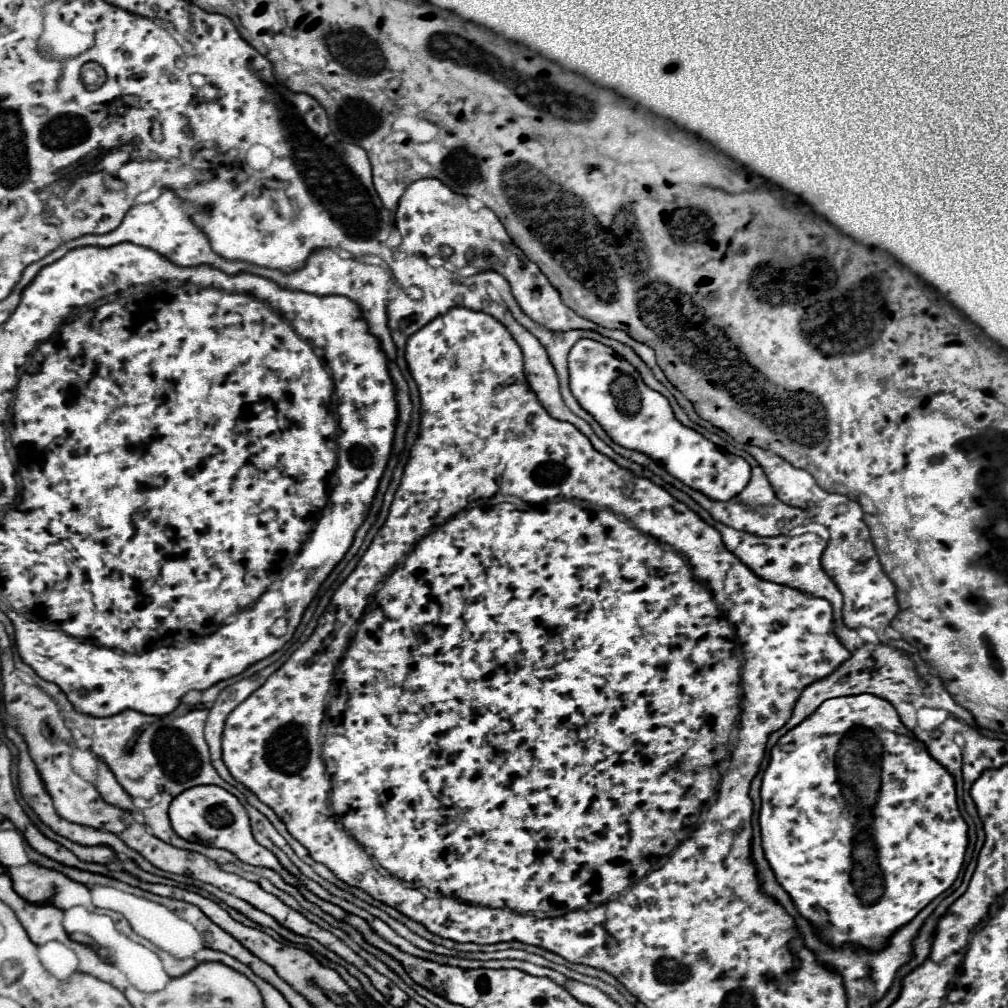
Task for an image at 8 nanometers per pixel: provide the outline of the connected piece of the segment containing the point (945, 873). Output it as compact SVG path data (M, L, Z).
M872 694L830 698L810 718L806 718L800 726L796 726L778 740L778 744L772 748L770 764L764 770L762 778L760 830L764 854L776 874L776 880L792 896L798 912L814 924L820 936L832 946L854 942L856 946L868 946L870 950L882 948L894 930L910 922L930 900L934 900L938 894L952 886L964 862L964 852L956 850L966 850L968 842L968 826L958 812L954 778L926 752L926 746L900 722L894 706Z

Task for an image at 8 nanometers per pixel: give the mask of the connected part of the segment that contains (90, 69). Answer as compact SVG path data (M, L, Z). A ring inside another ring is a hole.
M88 62L82 66L82 82L88 90L98 90L104 84L104 68L96 62Z

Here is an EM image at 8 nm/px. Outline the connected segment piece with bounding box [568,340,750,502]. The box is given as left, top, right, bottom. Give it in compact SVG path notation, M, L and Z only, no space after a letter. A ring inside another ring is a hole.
M578 340L568 354L568 368L574 398L594 416L616 444L660 462L668 474L702 492L710 500L726 502L744 490L750 480L750 464L740 456L720 450L700 432L682 426L674 418L668 400L650 390L634 366L614 354L608 346L594 340Z

